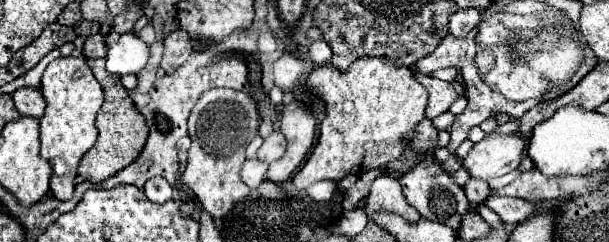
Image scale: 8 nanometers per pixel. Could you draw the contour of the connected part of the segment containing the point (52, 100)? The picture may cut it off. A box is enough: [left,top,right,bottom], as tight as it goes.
[40,58,104,200]

